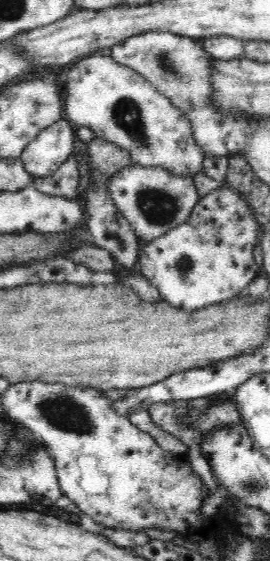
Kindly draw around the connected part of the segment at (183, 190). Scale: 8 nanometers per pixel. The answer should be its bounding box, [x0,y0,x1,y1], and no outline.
[107,165,201,245]

